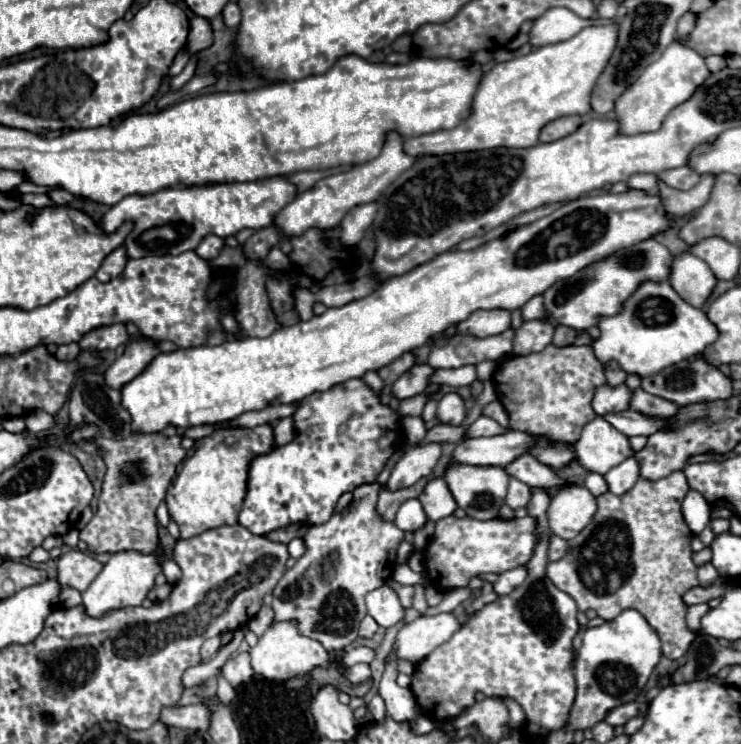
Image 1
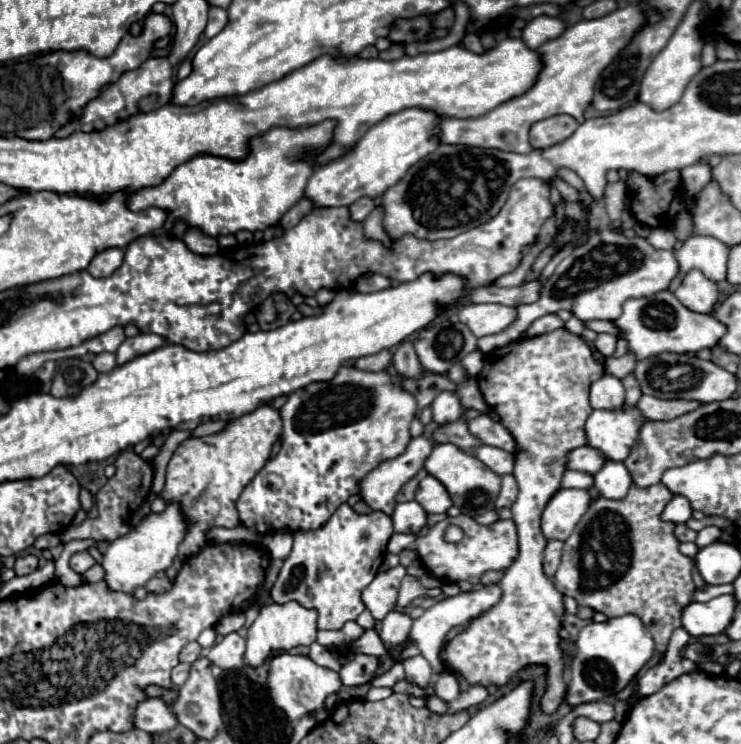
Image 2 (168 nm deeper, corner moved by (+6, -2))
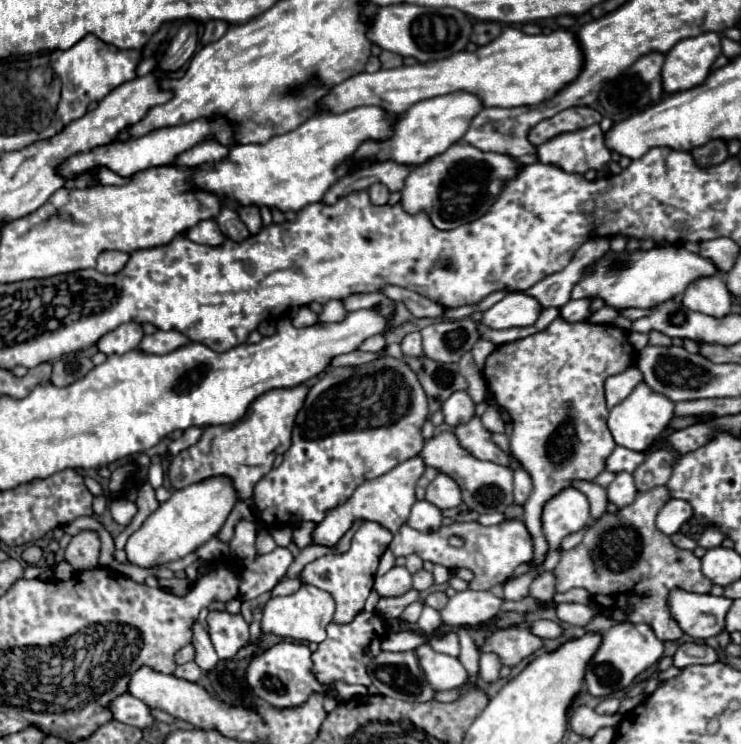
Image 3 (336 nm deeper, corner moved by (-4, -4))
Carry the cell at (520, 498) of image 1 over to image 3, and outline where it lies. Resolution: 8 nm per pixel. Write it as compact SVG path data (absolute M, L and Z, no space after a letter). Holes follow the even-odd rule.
M515 469L513 473L513 485L515 485L515 503L525 503L533 491L533 481L525 469Z

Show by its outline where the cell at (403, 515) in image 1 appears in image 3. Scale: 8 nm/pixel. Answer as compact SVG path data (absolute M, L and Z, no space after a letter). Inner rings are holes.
M417 501L407 519L409 527L423 531L423 533L437 531L441 527L441 523L443 523L443 515L441 515L439 507L435 507L433 503L427 503L427 501Z

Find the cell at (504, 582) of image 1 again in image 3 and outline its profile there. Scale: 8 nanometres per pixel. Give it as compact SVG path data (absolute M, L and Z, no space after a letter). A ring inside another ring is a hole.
M459 591L449 599L447 607L441 611L443 623L449 627L461 625L481 625L497 615L501 599L491 591Z

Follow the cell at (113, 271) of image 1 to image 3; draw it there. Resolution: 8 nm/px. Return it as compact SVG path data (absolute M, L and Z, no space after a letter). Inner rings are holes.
M103 251L99 257L97 257L97 271L101 273L119 273L125 263L127 263L129 255L127 253L121 253L121 251Z

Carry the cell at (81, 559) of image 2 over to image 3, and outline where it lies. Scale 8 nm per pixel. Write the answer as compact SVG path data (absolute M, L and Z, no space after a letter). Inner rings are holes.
M79 531L69 547L65 549L65 559L75 571L87 571L99 565L99 535L97 531Z

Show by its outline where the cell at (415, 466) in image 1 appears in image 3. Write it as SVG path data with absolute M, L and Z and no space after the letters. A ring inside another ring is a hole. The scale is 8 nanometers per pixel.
M411 457L403 463L399 463L397 467L393 467L389 473L371 479L363 485L359 485L355 489L355 493L351 495L351 499L347 499L345 503L341 503L339 507L333 507L331 511L327 511L327 515L323 517L323 521L319 521L311 533L311 545L325 545L325 547L335 547L339 543L339 539L353 527L355 521L375 521L379 525L383 525L385 529L389 529L391 533L399 531L399 527L407 521L409 511L413 507L415 499L415 487L417 487L417 479L423 475L425 471L425 463L419 457Z

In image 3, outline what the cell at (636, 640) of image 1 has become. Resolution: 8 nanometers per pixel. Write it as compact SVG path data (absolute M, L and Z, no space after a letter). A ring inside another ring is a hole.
M629 621L617 623L603 633L601 647L587 665L585 687L595 697L609 697L617 693L617 689L625 689L639 673L657 663L661 657L663 657L663 643L655 637L651 627L647 627L645 623L635 625Z

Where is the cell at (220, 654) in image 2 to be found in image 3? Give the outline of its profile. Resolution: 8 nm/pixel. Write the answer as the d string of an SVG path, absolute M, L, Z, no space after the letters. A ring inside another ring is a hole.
M209 611L207 625L219 659L233 659L235 653L249 641L249 625L241 613L231 615L227 611Z

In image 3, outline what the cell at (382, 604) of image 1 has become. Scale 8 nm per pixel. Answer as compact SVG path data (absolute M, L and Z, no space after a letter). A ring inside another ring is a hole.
M393 567L389 569L383 577L375 579L375 591L381 597L397 597L407 593L413 585L411 585L411 573L405 567Z

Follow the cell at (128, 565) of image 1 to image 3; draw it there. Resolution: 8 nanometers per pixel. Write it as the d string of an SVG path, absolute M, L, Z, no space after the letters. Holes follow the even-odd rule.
M225 475L203 479L203 483L191 483L183 489L173 491L171 497L161 503L159 509L153 511L145 519L145 523L129 537L125 545L129 561L139 567L153 567L185 557L187 553L195 551L199 545L207 543L213 535L219 533L235 503L235 485Z

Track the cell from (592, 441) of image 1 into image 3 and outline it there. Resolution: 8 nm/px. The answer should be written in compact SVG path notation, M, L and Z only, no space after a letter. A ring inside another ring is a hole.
M639 383L625 401L621 401L609 411L607 423L617 445L623 445L633 451L645 451L669 425L669 421L673 419L673 409L675 409L675 403L671 403L671 399L667 399L665 395L659 395L657 391L651 391L645 383Z

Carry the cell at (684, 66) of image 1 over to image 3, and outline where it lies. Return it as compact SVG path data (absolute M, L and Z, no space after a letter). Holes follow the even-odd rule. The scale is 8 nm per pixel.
M709 31L691 39L679 41L667 55L663 63L663 87L669 93L687 91L701 85L713 61L721 55L719 35Z

